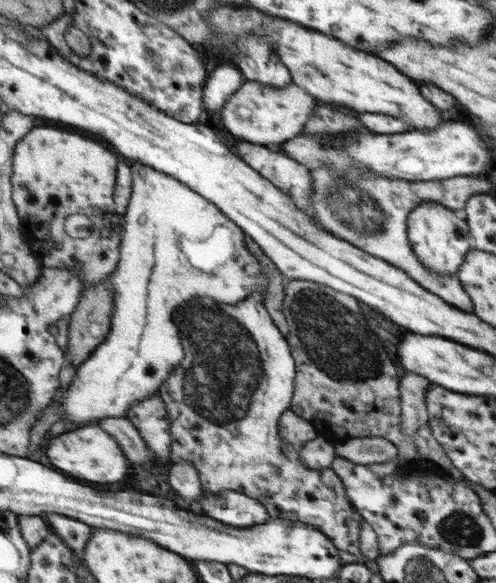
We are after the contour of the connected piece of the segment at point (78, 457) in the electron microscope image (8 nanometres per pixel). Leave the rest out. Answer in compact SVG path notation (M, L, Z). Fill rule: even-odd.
M85 426L75 432L67 432L61 438L55 438L49 446L49 458L57 468L61 466L63 472L89 482L119 482L129 472L129 460L124 448L101 426Z

